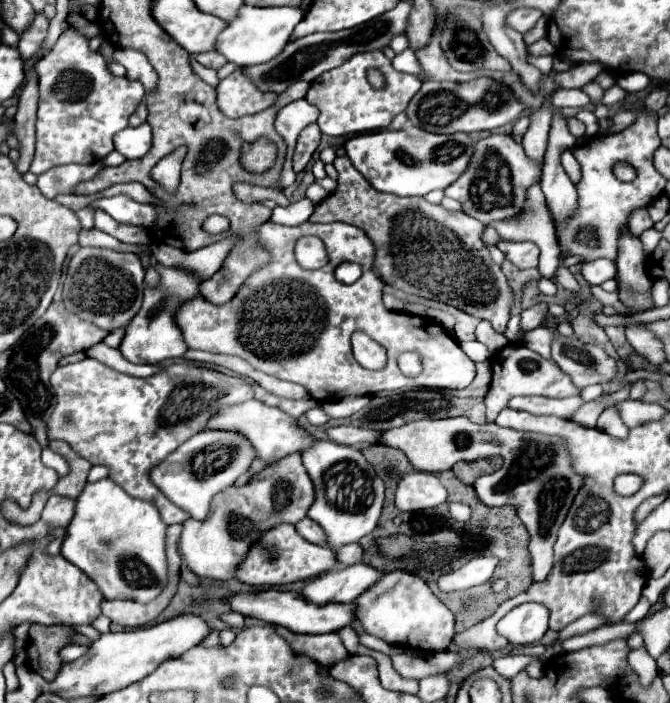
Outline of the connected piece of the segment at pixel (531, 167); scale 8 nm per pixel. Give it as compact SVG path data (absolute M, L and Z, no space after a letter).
M492 134L476 142L476 150L468 170L452 186L448 186L444 194L458 200L462 204L462 212L488 226L496 220L516 218L524 208L526 190L532 184L540 182L540 178L542 164L528 158L522 144L506 134Z

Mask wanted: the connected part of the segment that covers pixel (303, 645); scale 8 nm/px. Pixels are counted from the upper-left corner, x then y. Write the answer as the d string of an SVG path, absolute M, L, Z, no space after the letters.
M276 626L276 632L292 646L294 652L306 654L322 666L330 668L332 664L336 664L338 660L348 656L348 650L344 648L344 644L336 632L332 632L330 638L312 638L308 634L294 634L284 626Z

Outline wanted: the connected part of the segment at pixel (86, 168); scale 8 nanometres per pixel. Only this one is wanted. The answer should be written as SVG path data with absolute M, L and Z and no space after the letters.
M102 162L94 164L64 164L64 166L54 166L48 172L38 176L38 188L46 198L54 198L58 194L72 194L74 186L82 180L94 178L100 168L104 168Z

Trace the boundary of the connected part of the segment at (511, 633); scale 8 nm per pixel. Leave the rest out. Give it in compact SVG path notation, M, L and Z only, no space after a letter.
M526 602L514 608L498 622L498 632L508 638L510 644L534 644L540 642L548 630L548 608L538 602Z

